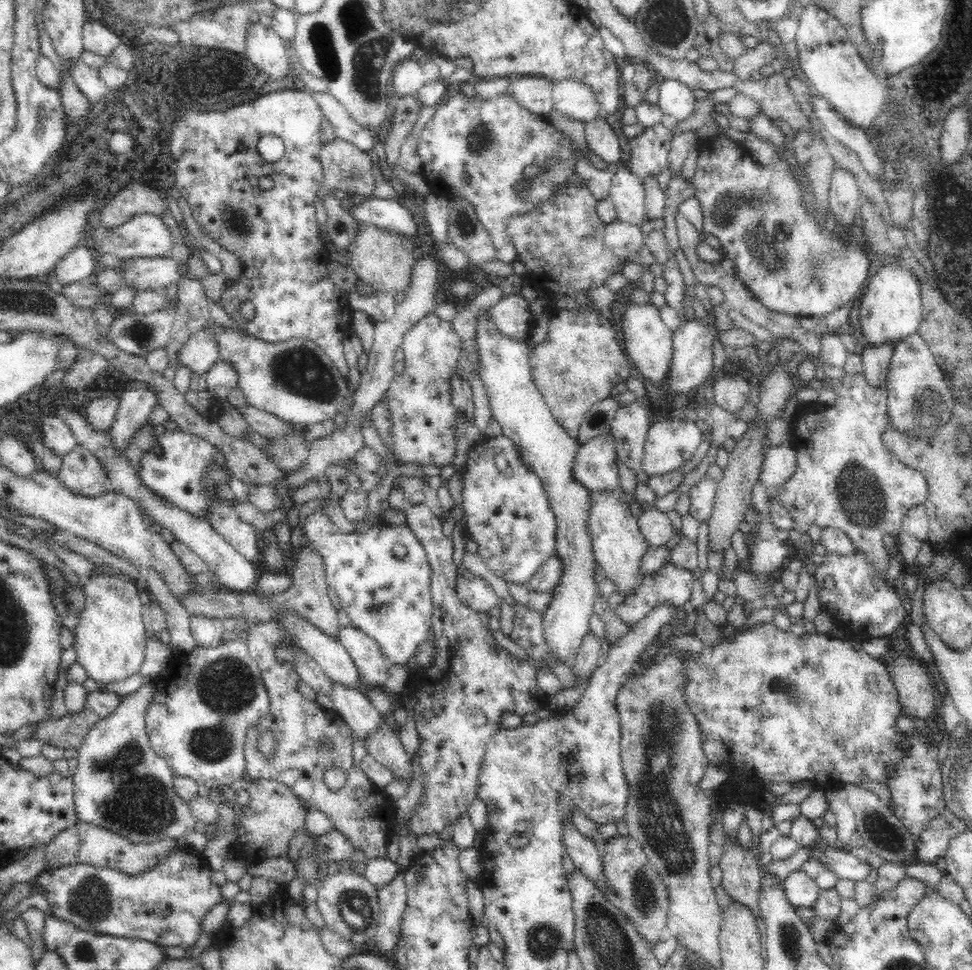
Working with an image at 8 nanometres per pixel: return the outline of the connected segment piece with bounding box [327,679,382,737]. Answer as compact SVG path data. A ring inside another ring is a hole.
M330 679L327 696L333 704L333 715L342 717L342 720L352 729L354 737L370 732L380 724L382 714L376 711L362 689L355 684L348 686L339 680Z

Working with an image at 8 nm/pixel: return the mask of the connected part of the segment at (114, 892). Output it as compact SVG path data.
M194 851L172 853L162 866L144 876L130 877L116 870L90 864L62 866L50 870L50 873L52 882L44 892L48 900L48 910L45 911L48 916L72 924L81 932L148 940L162 947L196 948L200 936L205 932L203 921L223 901L218 886L211 883L211 871L205 858Z

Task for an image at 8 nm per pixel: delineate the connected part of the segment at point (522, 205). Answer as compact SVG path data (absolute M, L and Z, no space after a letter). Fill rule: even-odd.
M457 93L451 97L448 97L442 104L438 105L434 111L434 114L428 118L428 122L420 122L420 130L416 134L416 155L420 157L422 161L422 174L426 178L426 182L431 186L431 190L436 194L441 194L446 199L452 197L452 194L463 194L464 197L468 197L468 201L472 202L472 205L476 208L476 212L480 222L484 223L484 226L488 229L490 233L493 245L494 245L494 258L495 260L500 260L500 262L506 262L510 264L513 261L516 261L516 253L514 252L514 245L510 244L508 241L508 235L504 233L504 220L510 216L510 214L518 214L518 212L530 211L535 205L538 205L541 201L549 198L550 192L552 192L552 186L560 180L564 180L568 174L570 174L570 168L574 169L572 166L572 155L570 155L570 147L564 139L560 138L560 133L556 131L550 123L546 123L544 119L528 112L526 108L516 104L516 102L508 99L508 97L495 96L492 99L481 99L481 98L468 98L463 93ZM555 152L557 156L561 156L561 160L555 167L550 167L547 171L542 171L536 178L530 179L525 178L523 170L524 166L528 166L530 162L544 162L546 158L550 158L550 154ZM468 172L470 180L465 183L462 181L462 174Z

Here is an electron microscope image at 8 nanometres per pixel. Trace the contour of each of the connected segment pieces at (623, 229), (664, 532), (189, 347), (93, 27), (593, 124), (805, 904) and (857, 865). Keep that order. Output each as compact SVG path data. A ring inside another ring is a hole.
M618 220L604 226L606 248L616 257L631 257L644 241L641 229Z
M646 508L637 516L637 524L649 547L665 545L674 538L669 516L658 509Z
M202 328L184 340L176 353L179 366L204 375L218 359L216 343L210 331Z
M102 19L84 20L82 24L83 44L86 52L108 57L121 44L119 36Z
M598 116L590 122L584 123L586 144L590 152L600 156L607 164L618 164L621 153L619 137L614 133L608 120Z
M802 868L793 870L783 882L786 895L794 907L798 910L812 907L820 889L814 880L808 877L805 870Z
M821 837L814 840L808 847L808 859L816 859L831 870L837 879L845 879L852 882L865 882L870 866L858 859L856 855L838 847L836 844L828 844Z

